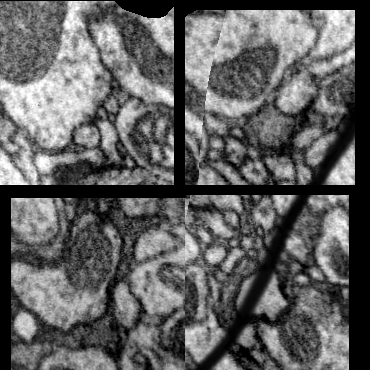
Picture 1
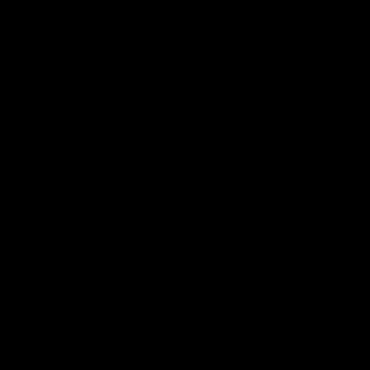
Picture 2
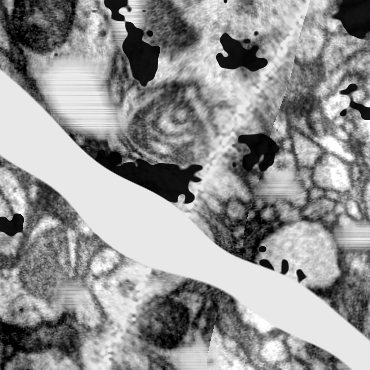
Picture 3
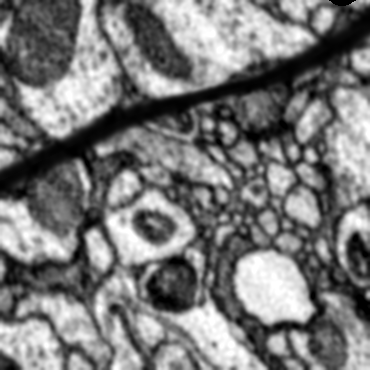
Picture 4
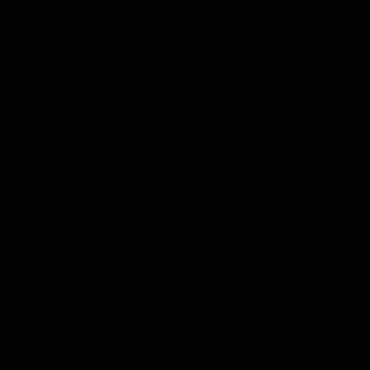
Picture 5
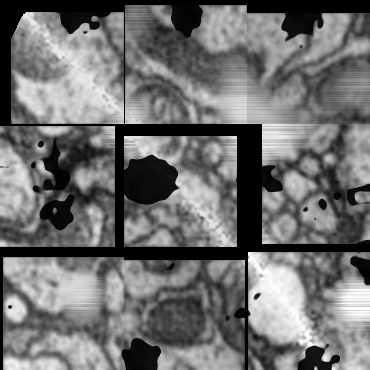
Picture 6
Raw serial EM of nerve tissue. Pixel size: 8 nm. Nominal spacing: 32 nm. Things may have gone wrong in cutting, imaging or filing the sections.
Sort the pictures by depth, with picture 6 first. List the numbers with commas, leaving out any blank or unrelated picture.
6, 1, 4, 3

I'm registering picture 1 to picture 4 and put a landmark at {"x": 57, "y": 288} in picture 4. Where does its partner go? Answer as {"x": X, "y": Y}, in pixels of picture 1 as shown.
{"x": 85, "y": 341}

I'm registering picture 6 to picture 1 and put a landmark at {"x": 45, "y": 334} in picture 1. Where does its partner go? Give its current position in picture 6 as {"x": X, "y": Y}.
{"x": 35, "y": 316}

